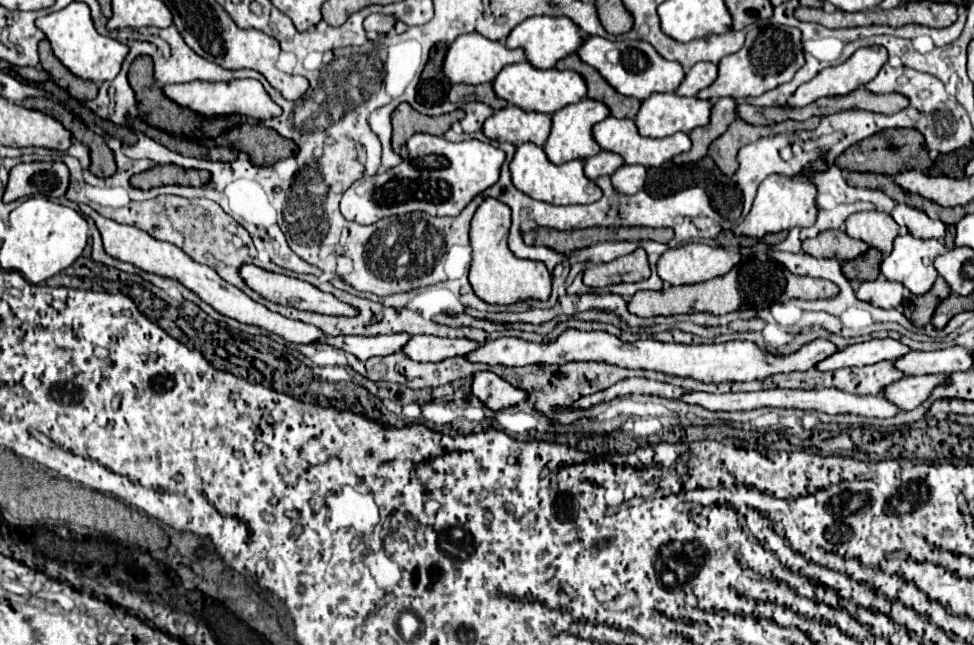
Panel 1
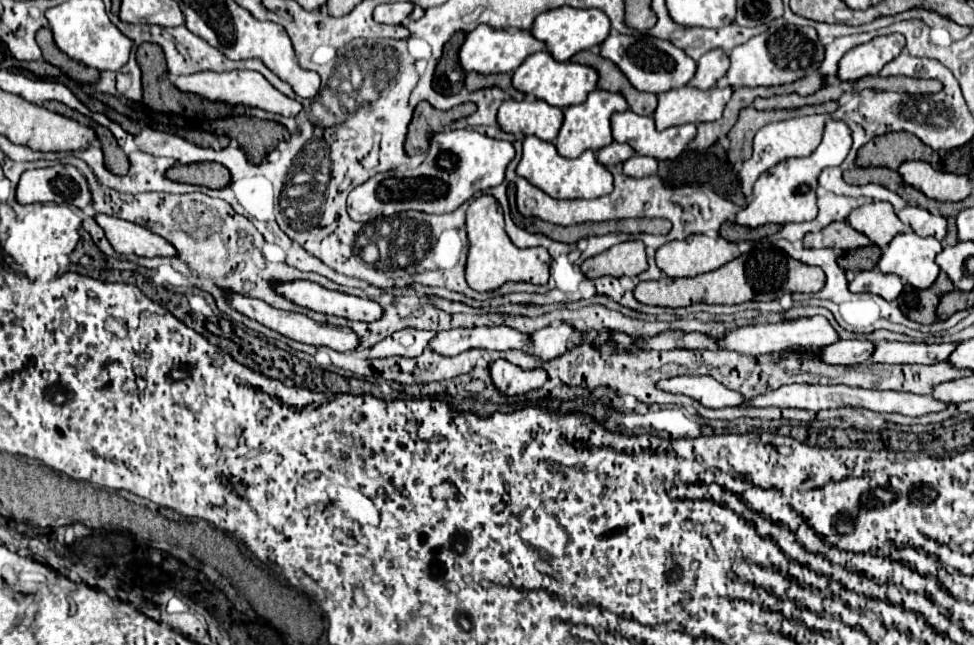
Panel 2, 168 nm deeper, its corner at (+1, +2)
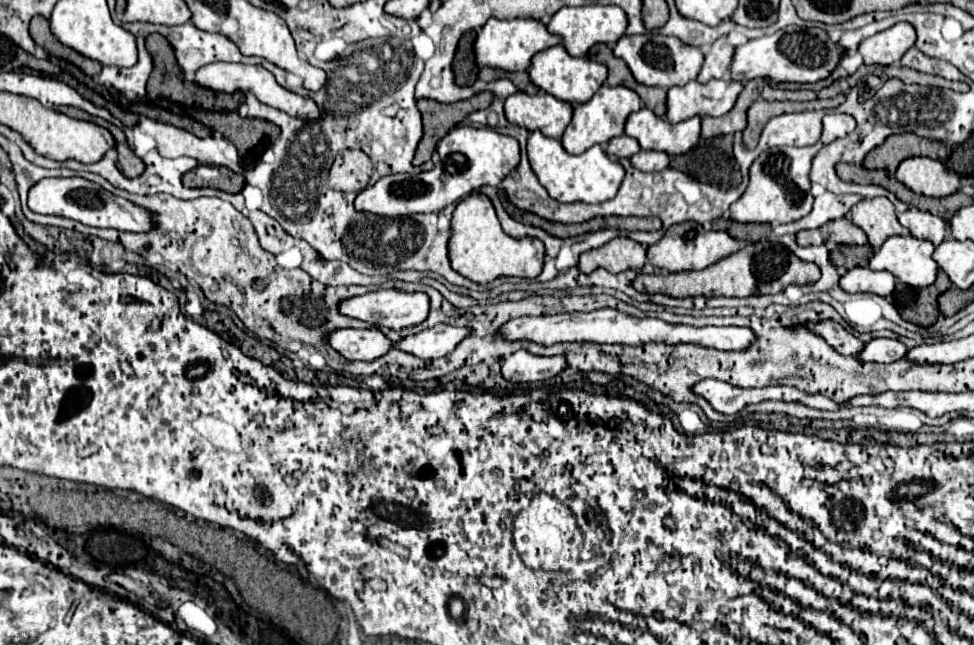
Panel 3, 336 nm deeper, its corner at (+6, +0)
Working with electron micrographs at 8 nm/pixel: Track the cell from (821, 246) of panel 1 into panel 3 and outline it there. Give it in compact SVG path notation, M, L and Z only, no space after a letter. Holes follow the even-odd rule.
M848 217L830 221L830 223L822 225L820 231L826 241L832 241L836 245L866 245L868 243L866 233L862 229L854 227Z

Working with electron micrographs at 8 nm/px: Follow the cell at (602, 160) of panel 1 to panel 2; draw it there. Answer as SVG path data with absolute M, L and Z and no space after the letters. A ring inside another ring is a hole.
M613 141L611 145L607 145L607 147L603 147L603 149L597 151L599 163L603 163L607 167L617 165L617 163L625 163L633 155L635 155L633 147L629 147L627 143L617 143L617 141Z

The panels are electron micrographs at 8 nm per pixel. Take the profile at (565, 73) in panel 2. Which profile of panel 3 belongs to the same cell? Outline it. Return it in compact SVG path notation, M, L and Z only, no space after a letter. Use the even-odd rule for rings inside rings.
M556 45L532 57L528 75L538 89L554 95L560 101L576 105L576 103L586 103L600 89L600 85L606 81L606 65L584 57L570 57L566 49L562 49L562 45Z

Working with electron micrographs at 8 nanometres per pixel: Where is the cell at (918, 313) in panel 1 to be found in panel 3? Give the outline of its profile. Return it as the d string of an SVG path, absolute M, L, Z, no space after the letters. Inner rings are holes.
M940 269L936 281L930 287L924 289L916 289L916 287L908 287L904 283L896 285L896 291L892 293L892 301L894 307L898 309L898 313L902 315L902 319L920 325L920 327L930 327L932 323L936 323L938 317L938 295L950 289L950 279L948 275Z

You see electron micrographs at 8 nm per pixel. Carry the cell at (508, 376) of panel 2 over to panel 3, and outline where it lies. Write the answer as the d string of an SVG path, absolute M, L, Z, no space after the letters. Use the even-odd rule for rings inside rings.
M516 351L502 361L502 377L506 381L530 383L556 377L564 369L564 357L536 357L526 351Z

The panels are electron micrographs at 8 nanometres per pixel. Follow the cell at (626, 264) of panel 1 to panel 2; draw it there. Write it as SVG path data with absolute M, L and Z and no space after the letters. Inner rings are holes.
M625 241L625 243L613 245L611 249L585 259L581 265L581 271L589 279L597 279L603 275L613 275L613 277L639 275L647 271L645 245L643 241Z

